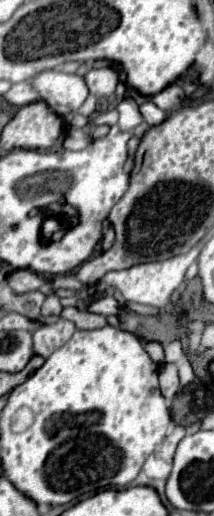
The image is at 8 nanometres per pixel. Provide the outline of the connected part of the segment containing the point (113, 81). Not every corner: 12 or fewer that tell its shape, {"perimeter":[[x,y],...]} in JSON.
{"perimeter":[[112,68],[84,74],[90,94],[108,98],[118,84]]}

